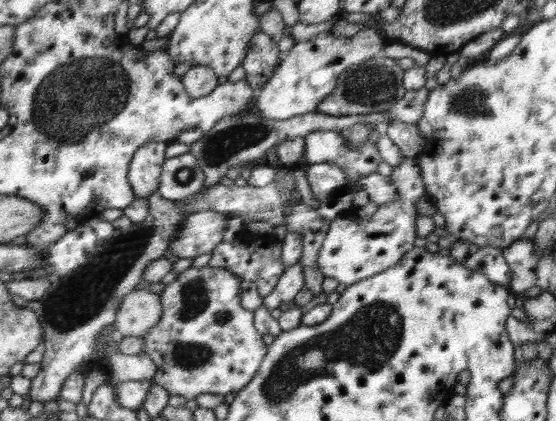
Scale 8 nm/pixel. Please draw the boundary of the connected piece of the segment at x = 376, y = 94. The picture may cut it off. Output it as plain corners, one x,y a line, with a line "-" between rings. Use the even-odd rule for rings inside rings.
382,56
378,59
371,59
359,66
353,66
352,69
344,70
338,76
336,88
318,104
316,110
332,116
365,115
388,110
407,91
402,84
404,76
404,70
398,66
394,58

